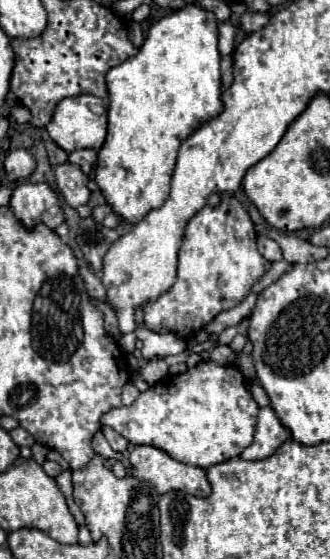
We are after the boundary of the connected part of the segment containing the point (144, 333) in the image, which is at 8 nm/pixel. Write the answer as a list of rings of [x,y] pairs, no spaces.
[[[143,323],[137,325],[135,335],[137,335],[137,339],[143,341],[141,353],[145,359],[155,359],[155,357],[163,359],[167,355],[179,355],[185,349],[181,337],[177,337],[173,333],[153,333]]]

